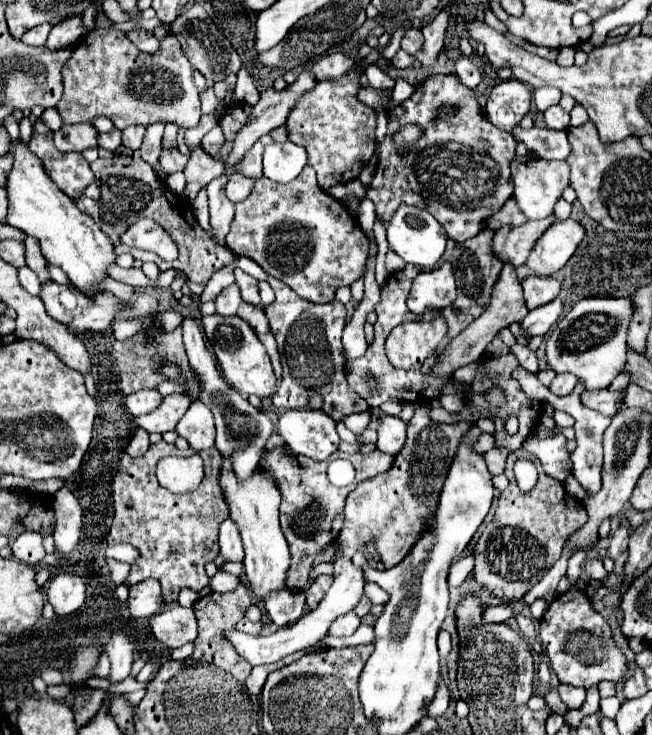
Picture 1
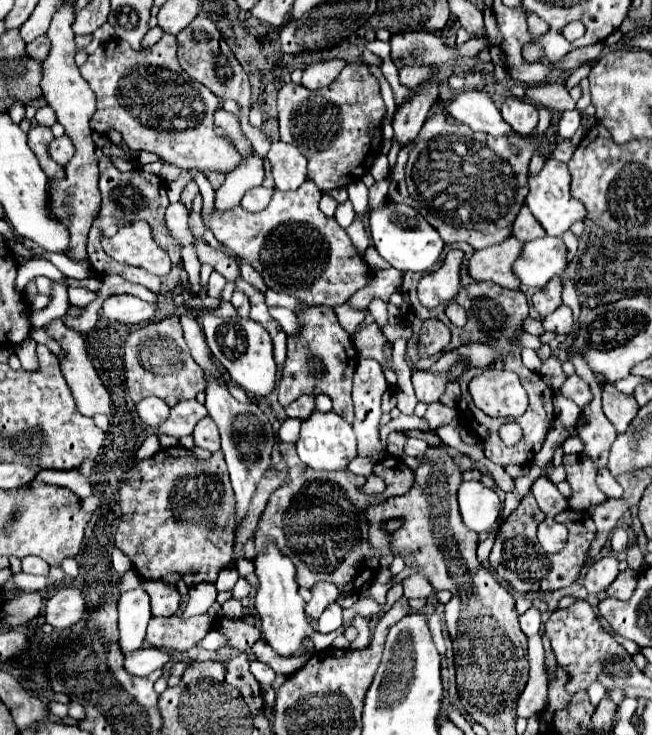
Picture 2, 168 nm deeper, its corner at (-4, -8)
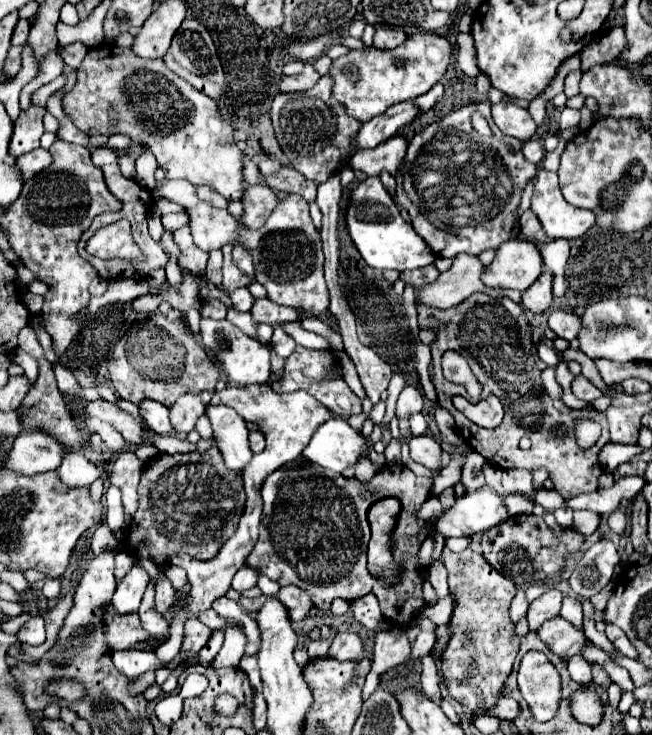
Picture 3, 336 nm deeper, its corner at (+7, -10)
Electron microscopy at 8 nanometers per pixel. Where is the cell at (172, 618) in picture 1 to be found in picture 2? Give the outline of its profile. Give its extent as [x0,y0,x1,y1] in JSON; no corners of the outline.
[145,615,213,651]

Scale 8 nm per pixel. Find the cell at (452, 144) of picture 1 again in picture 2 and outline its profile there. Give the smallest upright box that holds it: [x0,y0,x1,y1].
[389,113,535,249]

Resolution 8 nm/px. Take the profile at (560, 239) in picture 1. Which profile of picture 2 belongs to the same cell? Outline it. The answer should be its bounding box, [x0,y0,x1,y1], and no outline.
[513,237,567,289]

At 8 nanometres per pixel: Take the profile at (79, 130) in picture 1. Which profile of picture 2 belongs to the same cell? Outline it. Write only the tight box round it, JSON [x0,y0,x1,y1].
[49,135,75,165]

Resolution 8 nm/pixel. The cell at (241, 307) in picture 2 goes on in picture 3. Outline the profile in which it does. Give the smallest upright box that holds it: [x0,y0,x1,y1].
[230,289,254,311]

